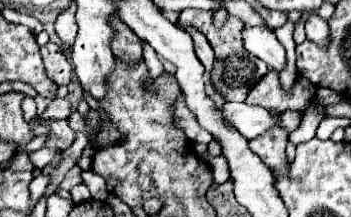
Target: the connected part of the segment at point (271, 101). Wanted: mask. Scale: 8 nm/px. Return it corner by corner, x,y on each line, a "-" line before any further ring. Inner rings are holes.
269,71
265,77
261,77
247,93
245,103
261,105
273,111
281,109
297,109
303,113
305,101
309,101
309,89
305,89
305,81
297,81
291,95
285,95
279,83
279,73

